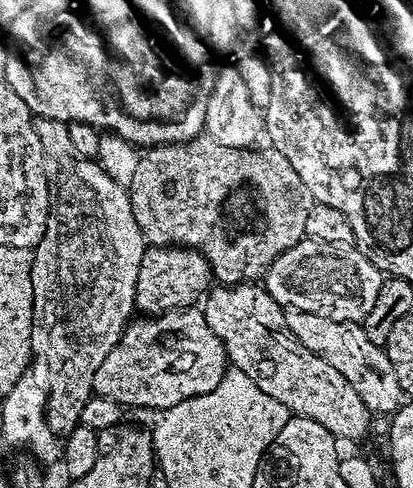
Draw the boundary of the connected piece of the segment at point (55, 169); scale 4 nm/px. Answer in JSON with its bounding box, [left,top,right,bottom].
[31,118,145,436]

